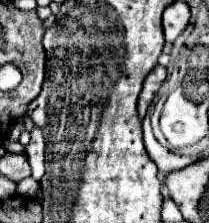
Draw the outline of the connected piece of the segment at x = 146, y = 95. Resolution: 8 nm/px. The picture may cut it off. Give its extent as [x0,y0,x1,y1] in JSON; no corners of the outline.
[138,66,166,118]

